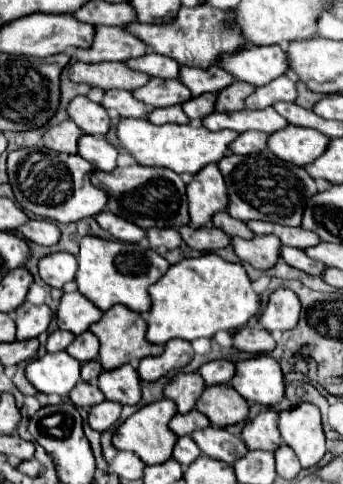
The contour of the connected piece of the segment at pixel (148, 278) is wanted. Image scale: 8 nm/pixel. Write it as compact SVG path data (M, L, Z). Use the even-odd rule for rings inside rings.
M84 236L80 240L80 254L78 254L78 272L76 272L76 284L82 296L86 296L92 304L96 304L100 310L108 310L114 304L124 304L128 308L134 308L136 312L148 312L150 310L150 296L148 288L164 276L164 272L170 268L170 262L158 254L156 250L148 248L144 242L118 242L118 240L102 240L96 236Z

